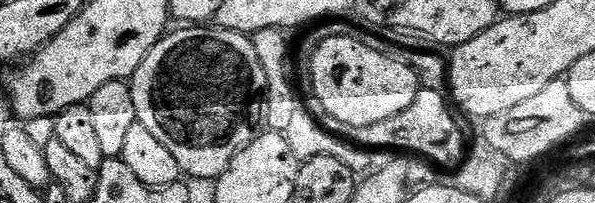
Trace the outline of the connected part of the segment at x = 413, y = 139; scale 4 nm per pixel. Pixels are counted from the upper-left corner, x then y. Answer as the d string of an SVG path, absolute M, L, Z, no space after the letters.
M304 76L301 82L299 79L298 93L302 104L312 113L312 119L319 122L323 130L330 132L335 138L341 138L343 142L350 142L353 146L364 147L373 152L396 150L392 152L419 156L437 167L454 166L453 168L456 168L465 161L464 130L460 127L459 120L452 115L453 107L450 105L449 99L441 91L421 89L420 94L414 96L414 104L410 104L410 108L406 108L406 112L398 112L398 116L390 116L390 120L382 120L378 124L370 124L366 128L354 128L342 120L337 120L334 116L325 114L322 100L318 100L312 87L311 77Z

